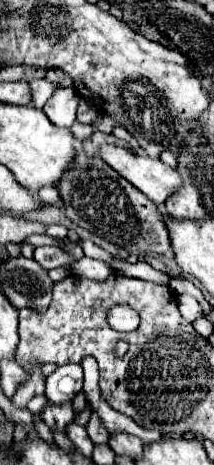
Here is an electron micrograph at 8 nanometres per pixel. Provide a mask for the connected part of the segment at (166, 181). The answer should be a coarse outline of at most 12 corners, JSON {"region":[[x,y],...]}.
{"region":[[109,143],[99,155],[153,203],[181,189],[161,159]]}

